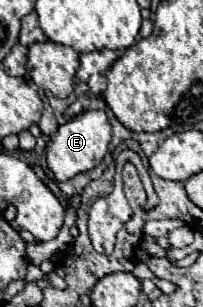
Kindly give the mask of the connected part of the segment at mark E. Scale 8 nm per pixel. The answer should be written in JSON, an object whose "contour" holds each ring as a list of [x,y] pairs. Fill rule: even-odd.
{"contour":[[[88,110],[80,116],[76,116],[74,120],[60,124],[56,134],[50,138],[48,150],[46,150],[48,174],[52,176],[52,180],[68,182],[82,172],[94,170],[108,152],[110,136],[112,136],[112,128],[110,128],[110,122],[108,122],[104,110]]]}

